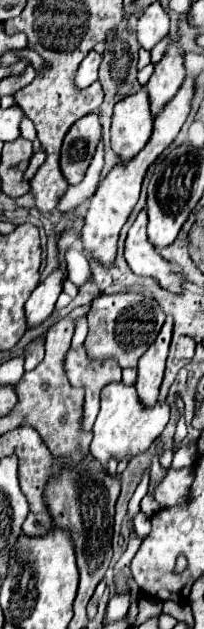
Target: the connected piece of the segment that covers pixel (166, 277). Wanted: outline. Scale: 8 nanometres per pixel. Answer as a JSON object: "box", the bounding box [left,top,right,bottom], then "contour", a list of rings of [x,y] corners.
{"box":[124,211,186,295],"contour":[[[140,211],[134,225],[128,231],[126,245],[124,245],[124,259],[134,275],[152,277],[158,285],[170,293],[180,295],[184,291],[186,277],[182,275],[180,265],[166,261],[160,257],[156,247],[146,237],[146,211]]]}

